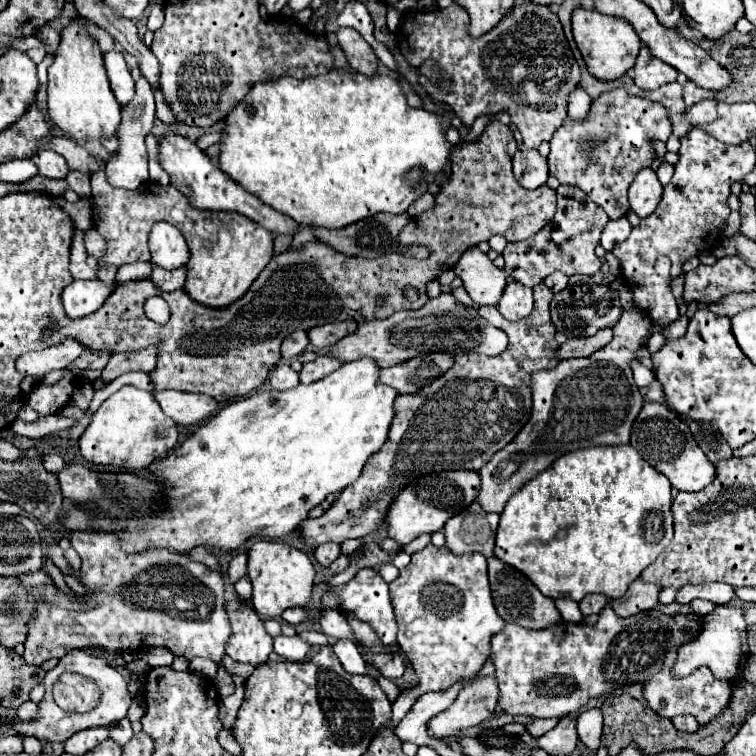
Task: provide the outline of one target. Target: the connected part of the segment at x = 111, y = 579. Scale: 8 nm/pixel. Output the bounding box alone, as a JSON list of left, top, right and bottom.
[20,529,230,665]

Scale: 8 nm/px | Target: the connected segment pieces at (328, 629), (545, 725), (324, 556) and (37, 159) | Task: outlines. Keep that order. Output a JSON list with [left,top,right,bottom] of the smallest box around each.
[[320,611,354,639],[526,719,558,737],[314,543,340,567],[30,151,68,179]]

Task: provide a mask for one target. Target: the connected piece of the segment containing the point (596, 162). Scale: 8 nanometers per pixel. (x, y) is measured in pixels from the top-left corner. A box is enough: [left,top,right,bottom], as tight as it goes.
[548,87,672,219]

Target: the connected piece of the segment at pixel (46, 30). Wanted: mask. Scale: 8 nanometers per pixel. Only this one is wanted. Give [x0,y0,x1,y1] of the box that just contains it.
[36,23,60,47]

